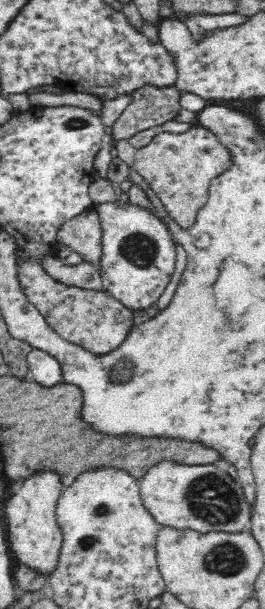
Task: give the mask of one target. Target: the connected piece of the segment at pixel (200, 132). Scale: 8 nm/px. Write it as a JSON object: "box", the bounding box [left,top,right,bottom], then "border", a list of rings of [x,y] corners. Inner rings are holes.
{"box":[132,126,234,230],"border":[[[196,126],[183,133],[161,132],[156,134],[150,143],[137,148],[135,163],[132,166],[144,177],[148,187],[154,191],[158,199],[163,203],[168,216],[172,218],[184,230],[192,227],[203,205],[207,202],[210,185],[214,179],[225,174],[234,165],[233,152],[222,143],[214,132],[201,126]]]}

